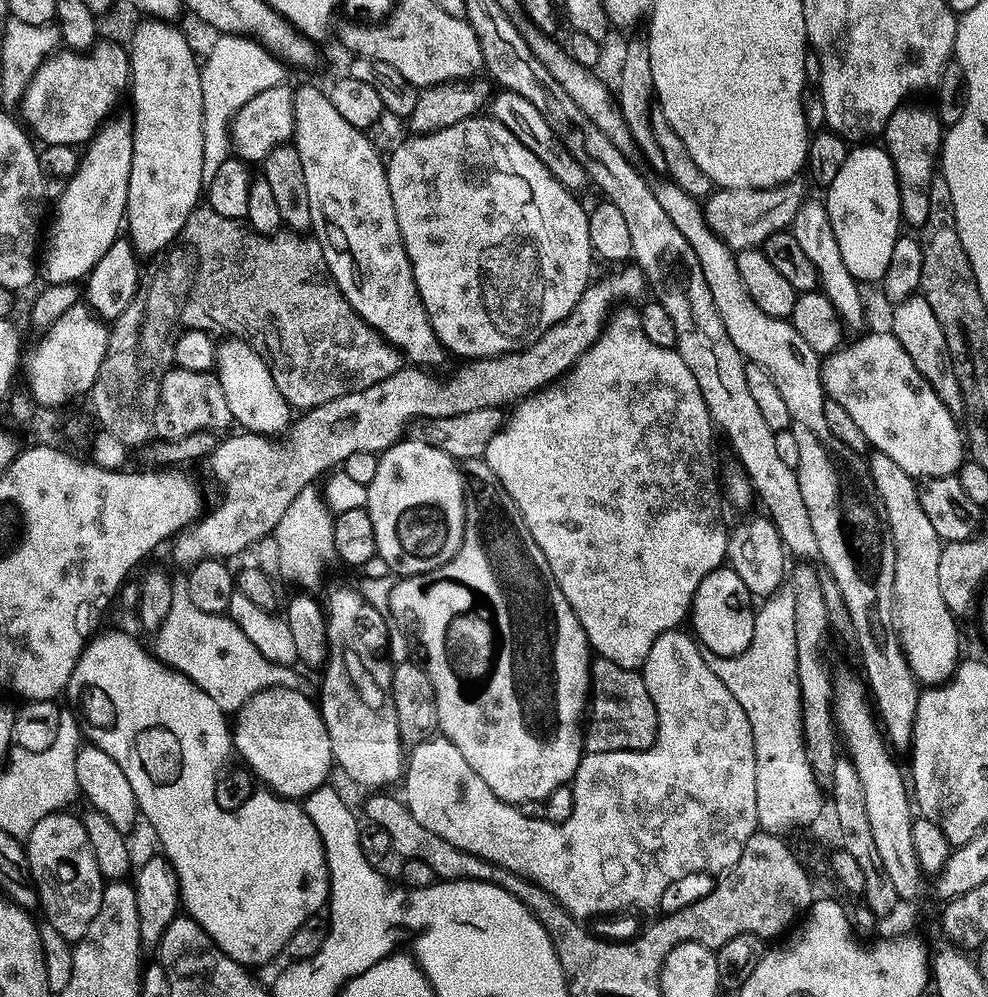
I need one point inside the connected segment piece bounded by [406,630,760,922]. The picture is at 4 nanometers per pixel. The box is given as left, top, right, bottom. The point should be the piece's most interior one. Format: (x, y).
(643, 821)

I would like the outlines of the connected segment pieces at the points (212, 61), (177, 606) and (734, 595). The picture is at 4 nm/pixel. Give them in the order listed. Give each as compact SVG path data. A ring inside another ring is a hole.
M221 35L217 39L216 44L213 46L212 51L207 53L206 59L202 64L202 71L200 77L202 78L202 110L204 111L204 171L205 173L211 174L217 172L220 167L223 166L224 161L229 159L230 156L230 129L232 122L236 116L242 110L242 106L246 106L246 102L250 102L254 98L258 98L258 94L266 94L266 90L274 90L275 88L281 87L285 83L284 71L286 71L285 65L281 63L271 52L263 47L256 40L251 39L247 36L233 36L233 35Z
M177 595L166 622L160 627L158 639L160 641L157 642L156 648L154 647L154 652L160 663L193 680L202 691L210 694L210 698L214 698L214 702L218 702L225 714L239 714L259 692L268 692L272 688L286 688L292 691L303 689L304 685L295 667L287 668L270 662L270 658L266 658L266 654L262 654L262 650L258 650L258 646L254 646L254 642L250 642L246 634L242 634L240 627L231 618L227 615L202 614L202 610L198 610L194 602L188 600L187 595Z
M725 566L717 572L711 572L706 582L698 586L698 594L692 599L690 625L692 624L693 629L691 628L691 631L695 639L713 657L716 655L720 660L734 660L746 654L746 650L750 650L750 642L754 642L757 611L750 590L746 590L746 582L738 578L738 574L731 566Z

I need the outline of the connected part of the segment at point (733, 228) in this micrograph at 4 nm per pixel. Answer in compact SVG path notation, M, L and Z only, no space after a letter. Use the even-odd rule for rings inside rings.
M800 180L758 191L715 191L705 203L706 221L715 235L735 252L761 247L772 235L787 231L808 198Z

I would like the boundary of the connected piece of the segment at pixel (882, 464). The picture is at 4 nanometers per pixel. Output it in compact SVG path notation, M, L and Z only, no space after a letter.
M876 452L870 460L872 481L880 495L880 507L894 542L895 580L892 617L906 662L924 686L948 683L962 663L957 617L948 608L939 585L939 567L944 542L927 518L917 481L898 462Z

